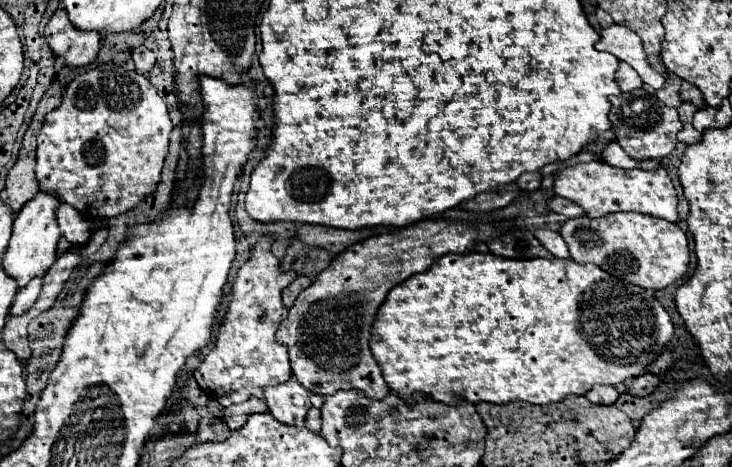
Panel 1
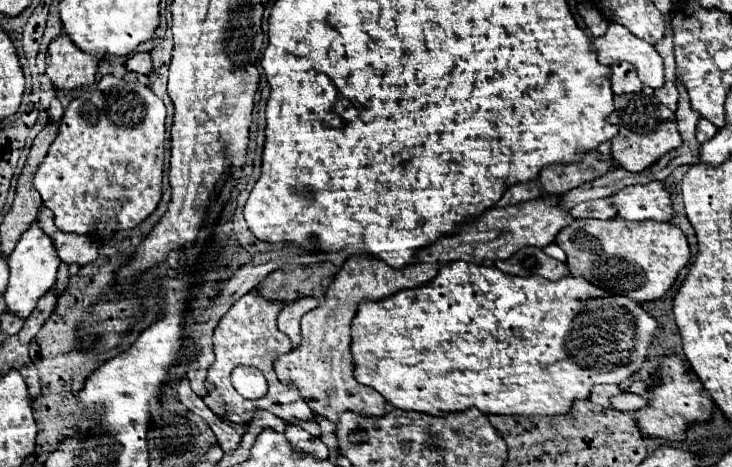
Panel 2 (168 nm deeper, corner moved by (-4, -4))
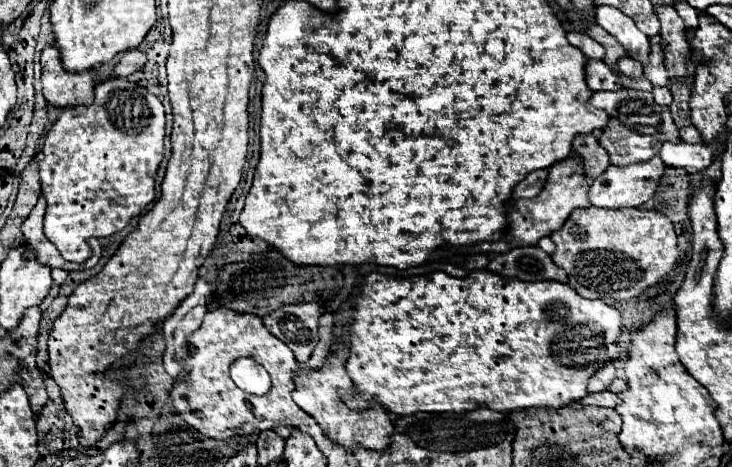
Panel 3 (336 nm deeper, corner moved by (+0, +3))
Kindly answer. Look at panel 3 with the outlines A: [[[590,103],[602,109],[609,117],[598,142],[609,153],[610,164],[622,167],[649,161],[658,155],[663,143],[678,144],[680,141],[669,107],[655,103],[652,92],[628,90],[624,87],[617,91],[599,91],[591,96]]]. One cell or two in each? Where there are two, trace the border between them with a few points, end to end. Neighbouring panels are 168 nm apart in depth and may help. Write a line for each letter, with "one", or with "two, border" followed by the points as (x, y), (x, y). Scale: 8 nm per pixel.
A: one

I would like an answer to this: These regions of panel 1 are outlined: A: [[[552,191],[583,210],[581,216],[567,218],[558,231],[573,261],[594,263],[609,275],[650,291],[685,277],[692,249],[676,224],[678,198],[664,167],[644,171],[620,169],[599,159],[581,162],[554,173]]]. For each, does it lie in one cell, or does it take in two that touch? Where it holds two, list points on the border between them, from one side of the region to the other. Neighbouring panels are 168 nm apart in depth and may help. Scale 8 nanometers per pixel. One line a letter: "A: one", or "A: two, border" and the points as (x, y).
A: two, border (583, 214), (597, 217), (617, 211), (635, 211), (651, 214), (675, 223)

